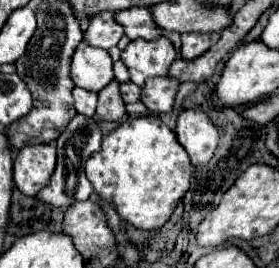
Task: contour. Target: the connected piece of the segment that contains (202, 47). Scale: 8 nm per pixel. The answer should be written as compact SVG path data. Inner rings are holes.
M182 33L182 57L196 59L220 39L218 33Z

